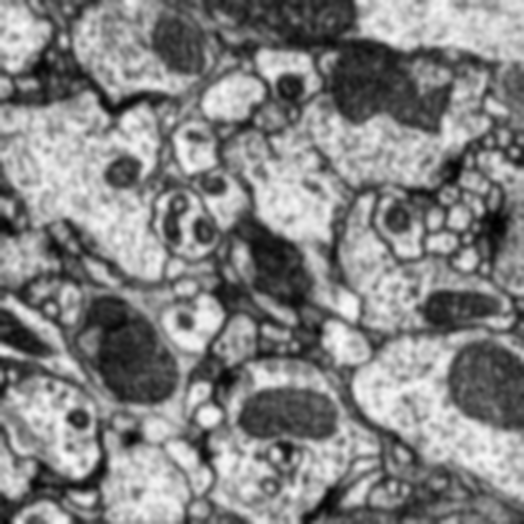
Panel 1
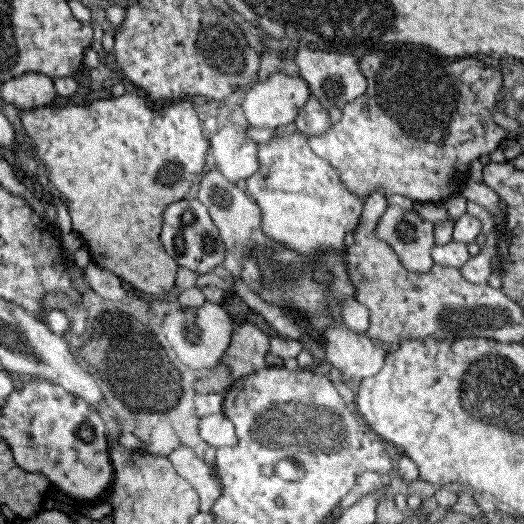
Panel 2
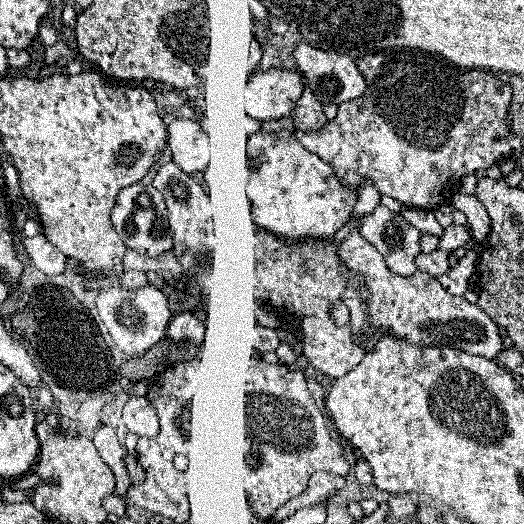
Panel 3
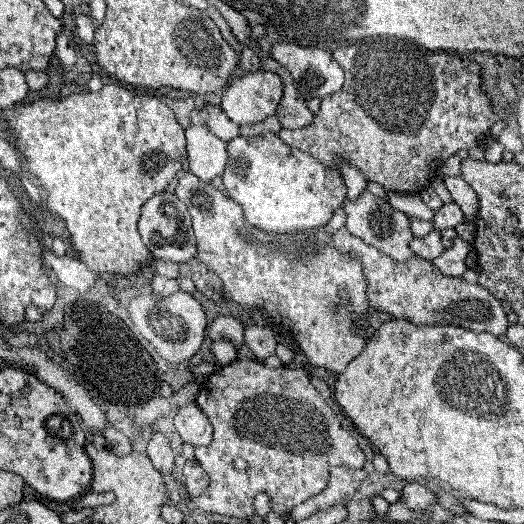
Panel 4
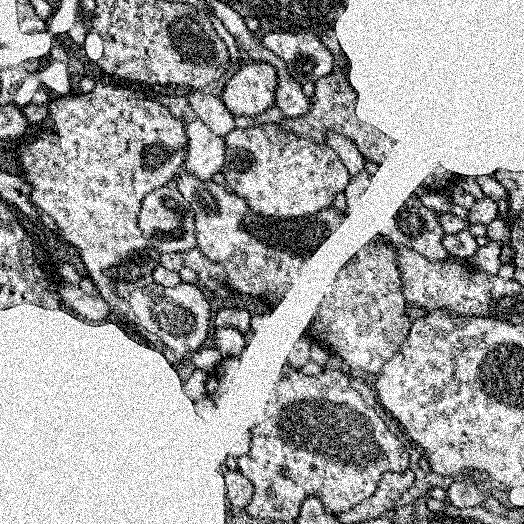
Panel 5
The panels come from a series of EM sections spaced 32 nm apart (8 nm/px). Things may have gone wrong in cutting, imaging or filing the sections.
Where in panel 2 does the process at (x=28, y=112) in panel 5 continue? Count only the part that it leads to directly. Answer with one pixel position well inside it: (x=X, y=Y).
(x=65, y=87)

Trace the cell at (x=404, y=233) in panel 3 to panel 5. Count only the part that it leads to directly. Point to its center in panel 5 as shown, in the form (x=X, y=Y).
(x=408, y=223)

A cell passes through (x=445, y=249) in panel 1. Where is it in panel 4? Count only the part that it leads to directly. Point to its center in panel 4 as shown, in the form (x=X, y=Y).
(x=429, y=248)

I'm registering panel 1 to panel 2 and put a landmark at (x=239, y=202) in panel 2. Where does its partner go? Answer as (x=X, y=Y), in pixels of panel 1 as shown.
(x=232, y=190)

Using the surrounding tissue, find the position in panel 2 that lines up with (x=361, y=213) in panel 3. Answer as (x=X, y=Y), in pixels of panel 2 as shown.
(x=372, y=212)

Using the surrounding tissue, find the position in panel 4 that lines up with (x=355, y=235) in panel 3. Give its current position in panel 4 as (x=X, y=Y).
(x=343, y=228)

